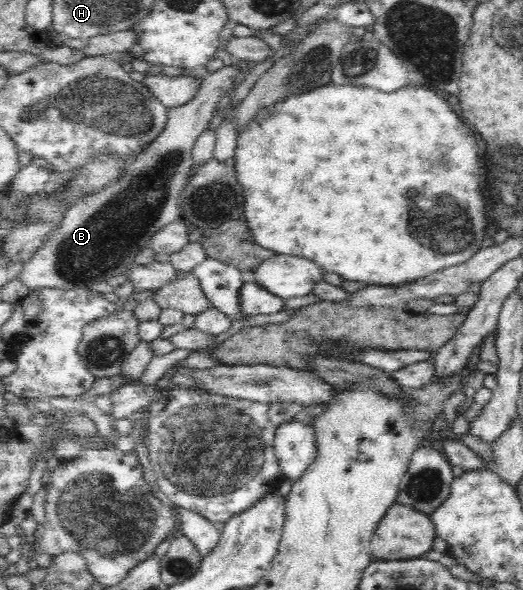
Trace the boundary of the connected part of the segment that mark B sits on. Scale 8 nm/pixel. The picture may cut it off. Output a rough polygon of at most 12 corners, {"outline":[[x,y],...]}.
{"outline":[[200,80],[125,175],[76,201],[24,263],[30,290],[125,271],[182,220],[192,148],[234,85]]}

